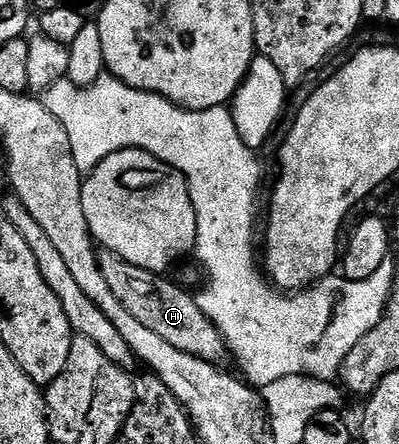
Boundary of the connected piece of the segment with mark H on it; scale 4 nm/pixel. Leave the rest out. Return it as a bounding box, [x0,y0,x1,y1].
[97,249,227,363]

